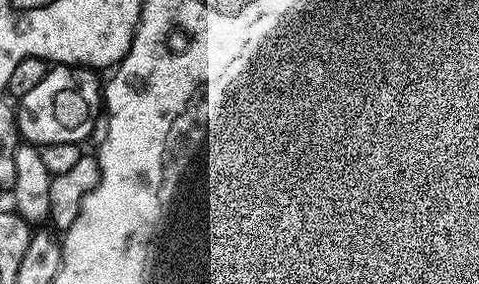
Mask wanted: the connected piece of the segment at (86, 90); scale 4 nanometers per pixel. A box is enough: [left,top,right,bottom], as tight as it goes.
[16,64,102,148]

